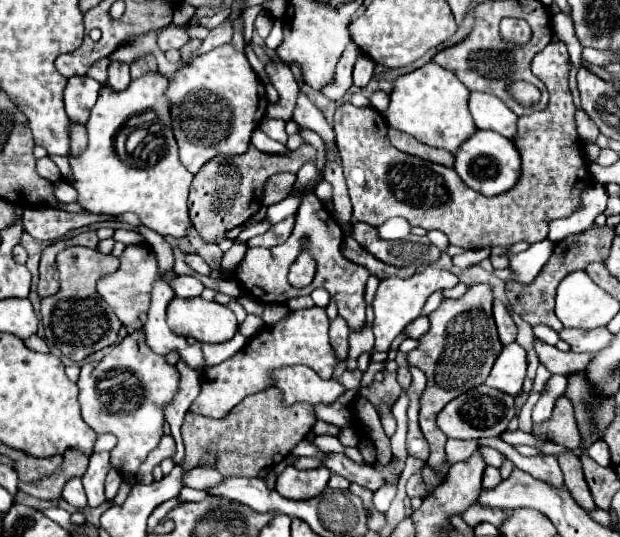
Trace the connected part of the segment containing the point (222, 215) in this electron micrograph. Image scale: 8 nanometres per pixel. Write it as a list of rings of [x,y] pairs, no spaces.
[[[304,143],[300,149],[292,151],[286,157],[266,155],[266,153],[260,153],[254,145],[250,145],[248,151],[240,157],[216,157],[208,161],[194,175],[194,181],[190,185],[190,195],[188,195],[190,219],[198,235],[208,243],[220,243],[228,229],[234,229],[246,223],[262,207],[262,187],[268,177],[282,173],[282,171],[298,173],[298,169],[308,159],[316,161],[316,149]]]

